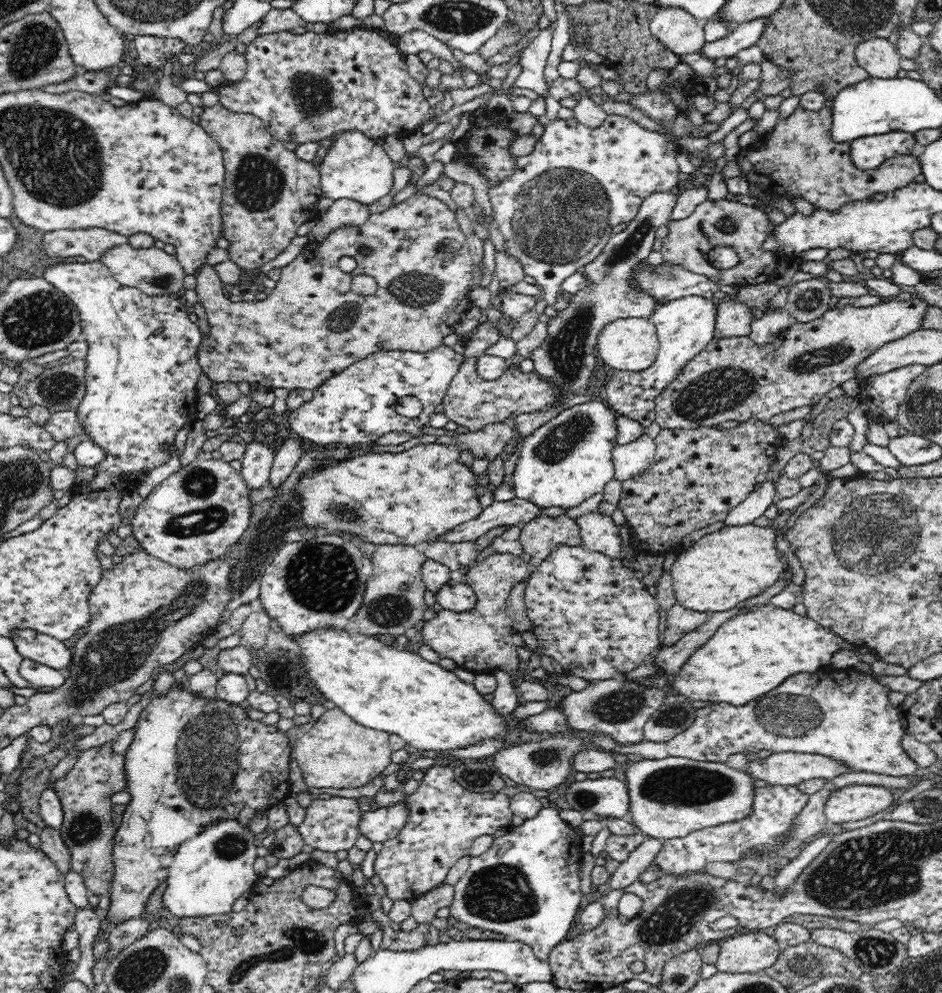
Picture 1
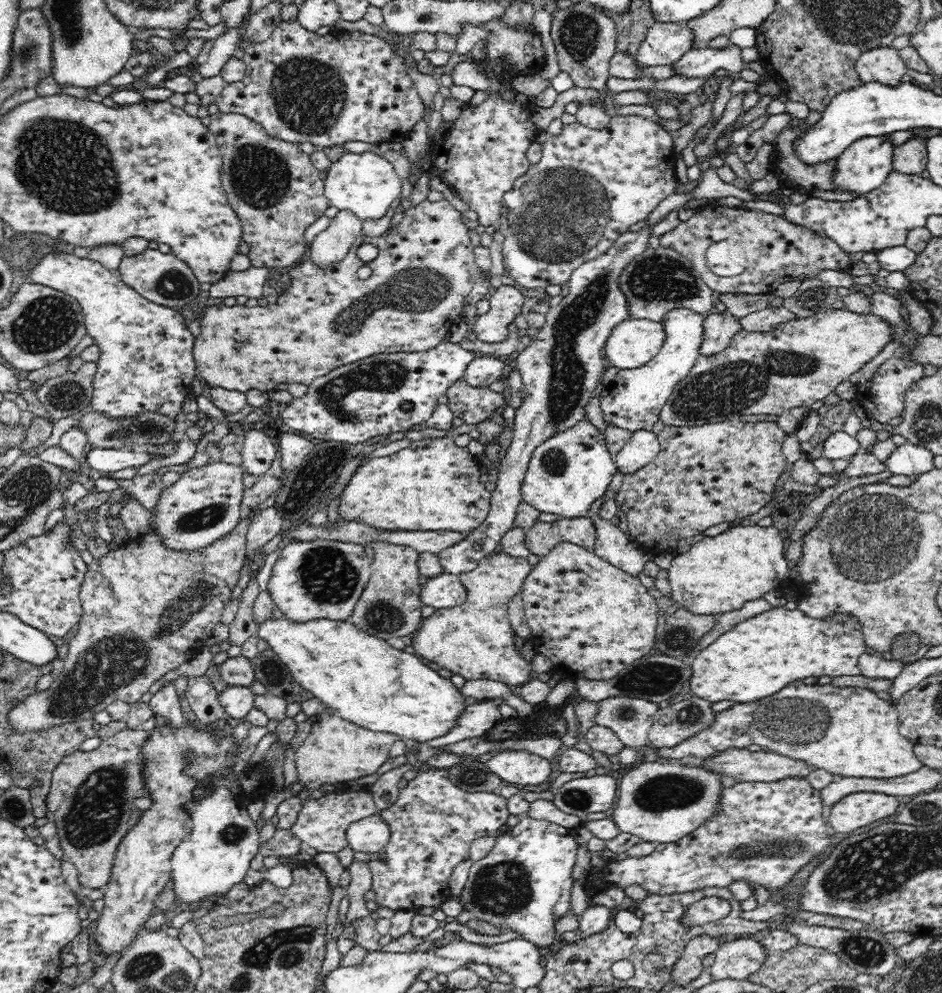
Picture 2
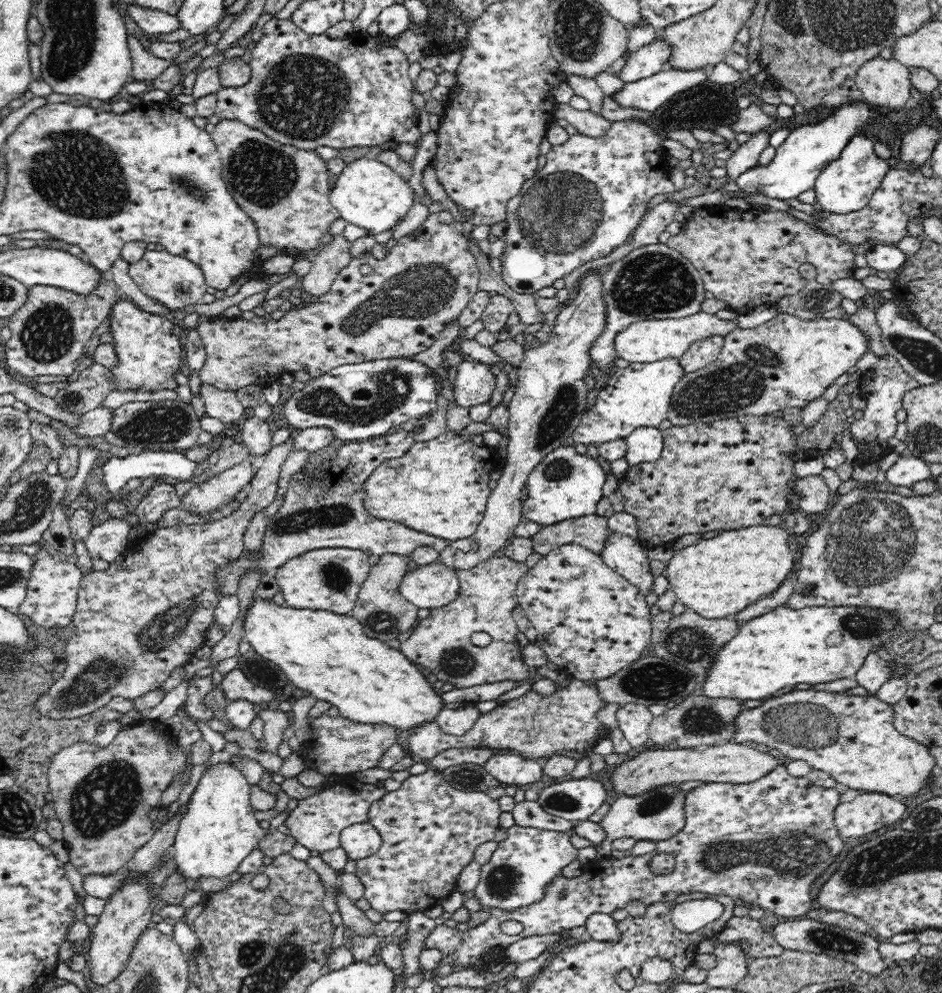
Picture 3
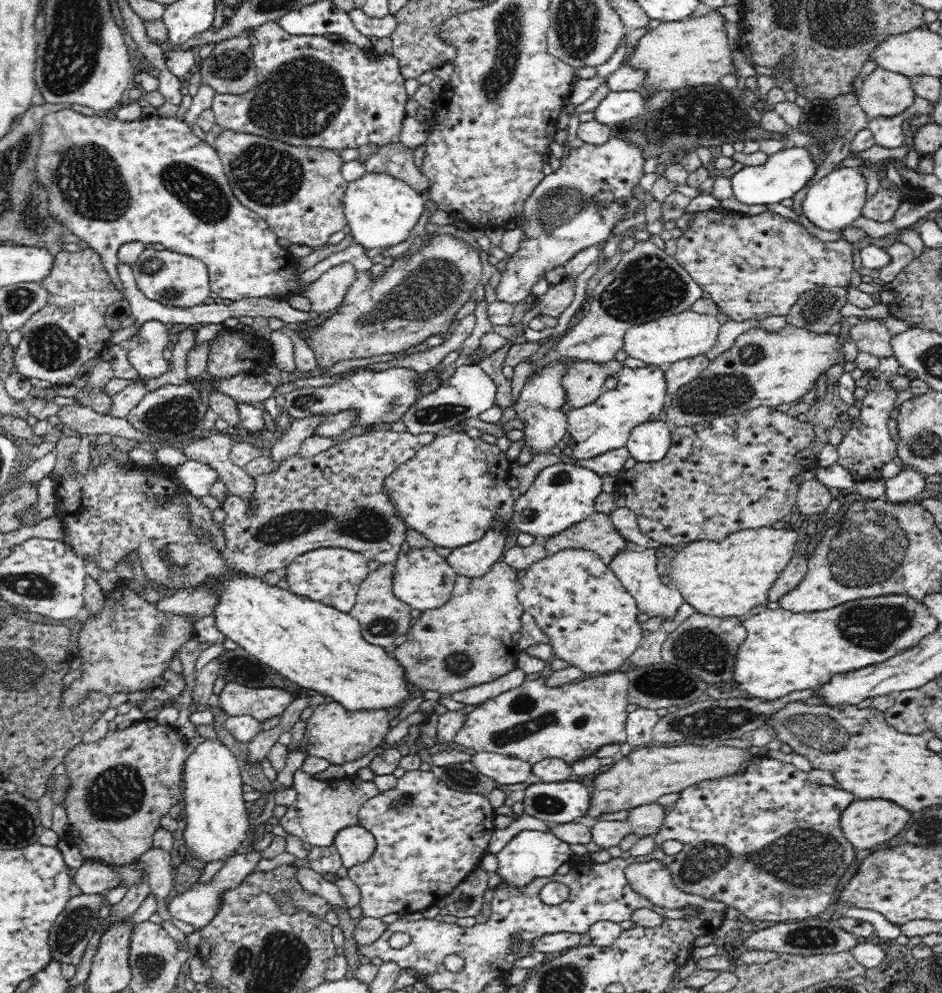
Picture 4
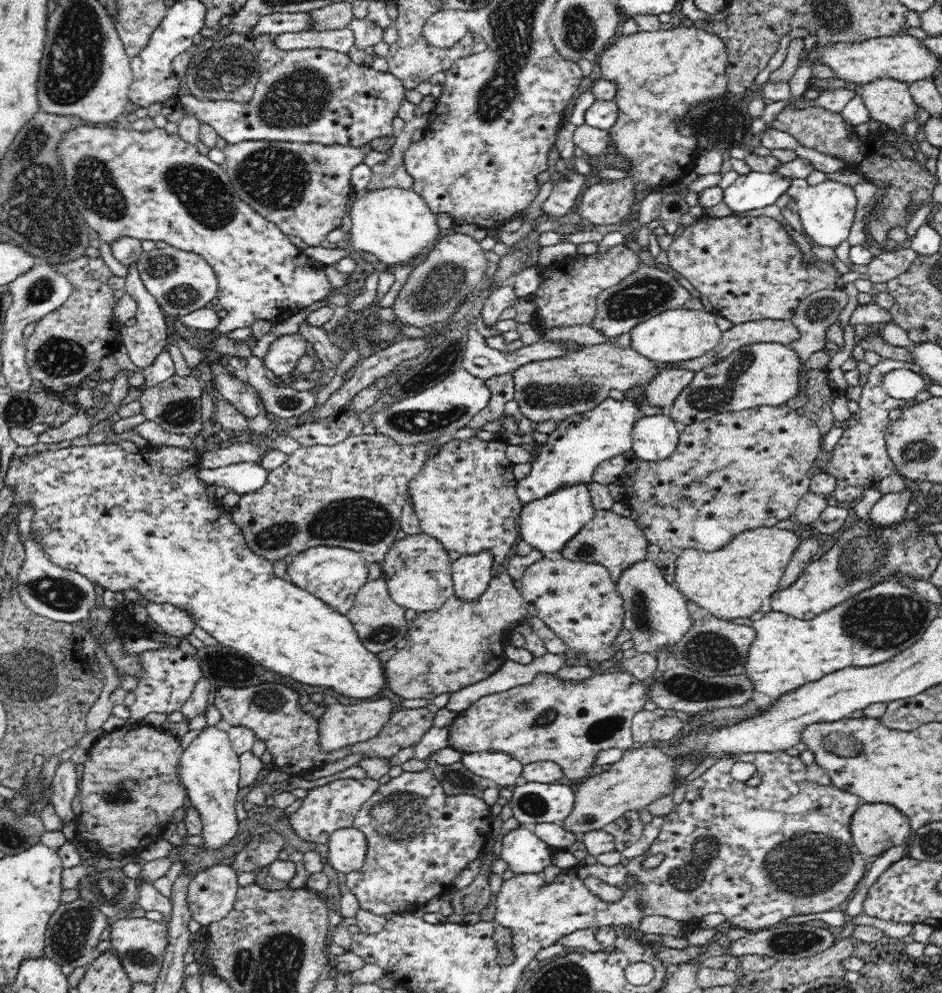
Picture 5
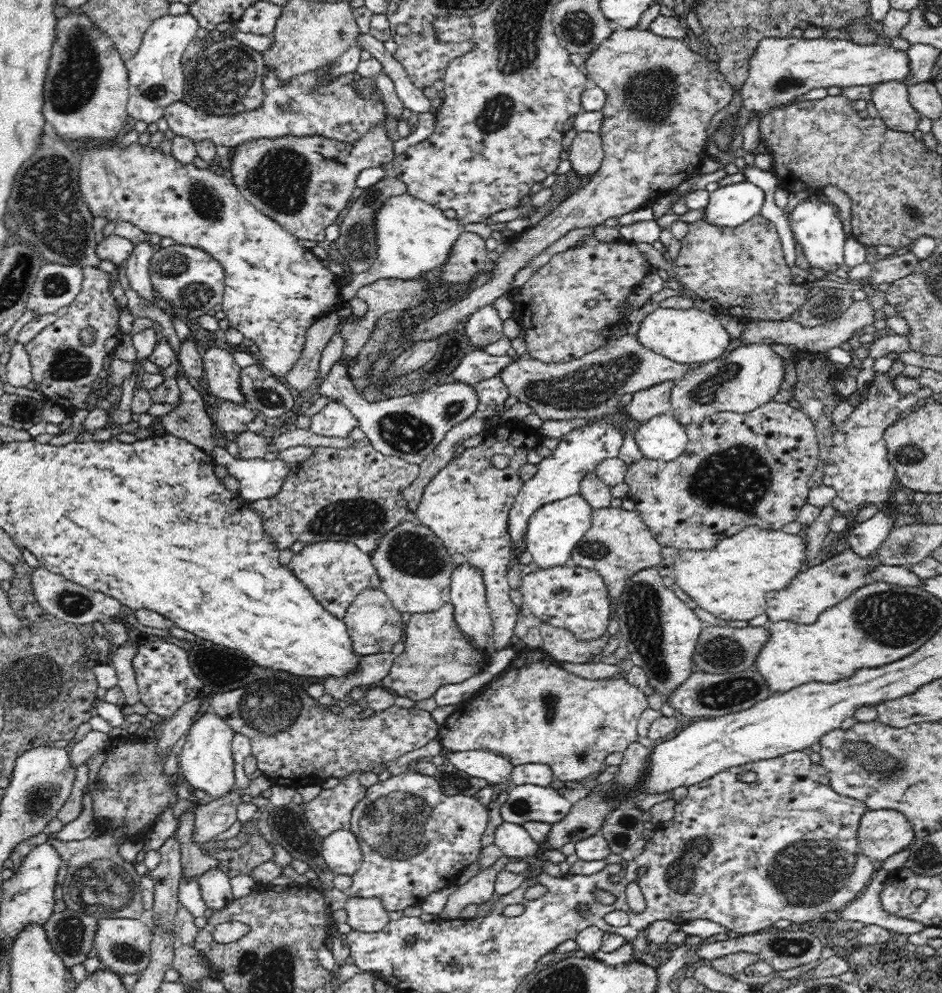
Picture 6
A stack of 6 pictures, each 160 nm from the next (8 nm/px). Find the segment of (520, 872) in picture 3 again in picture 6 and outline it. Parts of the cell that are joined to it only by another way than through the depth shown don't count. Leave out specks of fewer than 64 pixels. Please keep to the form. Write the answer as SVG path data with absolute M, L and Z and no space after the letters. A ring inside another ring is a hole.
M502 822L495 831L495 845L504 856L526 858L534 855L537 842L522 825Z

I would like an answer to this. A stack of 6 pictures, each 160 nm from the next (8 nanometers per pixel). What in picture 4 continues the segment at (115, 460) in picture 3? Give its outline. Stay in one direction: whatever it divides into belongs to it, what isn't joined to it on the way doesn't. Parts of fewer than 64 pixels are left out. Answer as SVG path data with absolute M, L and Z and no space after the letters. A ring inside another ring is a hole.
M190 459L176 467L176 475L184 483L188 493L200 499L210 496L210 488L216 482L222 482L214 468Z

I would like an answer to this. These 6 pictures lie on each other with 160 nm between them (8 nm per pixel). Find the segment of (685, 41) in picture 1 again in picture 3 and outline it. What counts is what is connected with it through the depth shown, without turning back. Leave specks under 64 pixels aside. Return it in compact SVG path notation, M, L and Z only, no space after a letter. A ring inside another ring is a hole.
M654 40L640 43L617 77L624 84L648 78L667 69L670 56L671 46L668 43Z

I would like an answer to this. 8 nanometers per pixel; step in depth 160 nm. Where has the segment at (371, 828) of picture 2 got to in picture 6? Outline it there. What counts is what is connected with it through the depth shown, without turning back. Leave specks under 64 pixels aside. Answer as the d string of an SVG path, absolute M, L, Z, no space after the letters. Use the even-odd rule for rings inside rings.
M335 830L323 837L322 854L333 873L352 876L361 866L362 851L354 833Z

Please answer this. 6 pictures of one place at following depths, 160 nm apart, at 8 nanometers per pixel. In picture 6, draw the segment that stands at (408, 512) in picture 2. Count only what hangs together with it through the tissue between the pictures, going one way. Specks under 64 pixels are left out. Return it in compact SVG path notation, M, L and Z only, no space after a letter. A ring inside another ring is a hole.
M516 420L506 421L506 424L497 424L486 433L478 446L465 449L460 457L452 459L445 468L437 472L425 489L416 510L418 522L428 526L428 529L431 529L436 537L440 537L444 546L451 553L463 554L472 567L480 570L480 575L484 579L484 587L486 587L487 606L493 621L496 650L511 647L510 639L515 636L515 626L519 614L519 609L512 603L509 595L511 588L507 579L510 554L513 550L513 544L511 544L507 532L509 511L525 482L521 478L520 469L528 464L528 453L531 450L536 450L544 439L545 436L541 434L540 428L532 429ZM494 454L508 456L510 465L506 466L504 470L494 468L490 463Z

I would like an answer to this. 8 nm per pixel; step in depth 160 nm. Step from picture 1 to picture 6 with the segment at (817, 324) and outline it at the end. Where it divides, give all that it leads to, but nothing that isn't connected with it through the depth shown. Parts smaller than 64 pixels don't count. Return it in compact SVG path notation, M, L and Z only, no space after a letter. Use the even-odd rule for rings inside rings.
M754 343L728 351L724 358L700 364L674 381L670 392L673 417L683 425L700 422L714 413L747 413L774 398L784 378L784 359L766 343Z

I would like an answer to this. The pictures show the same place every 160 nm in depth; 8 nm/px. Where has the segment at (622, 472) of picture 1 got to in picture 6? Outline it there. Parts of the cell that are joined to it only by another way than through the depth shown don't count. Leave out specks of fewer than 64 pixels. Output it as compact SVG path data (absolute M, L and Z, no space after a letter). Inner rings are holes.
M666 413L648 419L635 431L635 441L644 457L657 461L676 461L687 450L684 425Z

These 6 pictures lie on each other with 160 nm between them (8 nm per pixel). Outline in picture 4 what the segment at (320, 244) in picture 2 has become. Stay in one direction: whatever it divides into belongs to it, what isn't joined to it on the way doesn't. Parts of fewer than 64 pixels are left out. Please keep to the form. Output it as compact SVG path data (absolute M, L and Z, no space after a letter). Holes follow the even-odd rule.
M344 263L330 268L318 280L311 282L303 295L310 298L312 312L326 315L336 310L343 303L346 291L356 280L357 274L351 263Z

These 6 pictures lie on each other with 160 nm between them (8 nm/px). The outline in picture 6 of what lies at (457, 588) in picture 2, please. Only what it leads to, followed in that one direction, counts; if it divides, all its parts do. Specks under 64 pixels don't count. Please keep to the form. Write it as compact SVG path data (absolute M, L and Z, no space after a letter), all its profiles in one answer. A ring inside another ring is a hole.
M404 520L378 540L372 552L372 564L380 579L379 588L400 613L430 613L451 603L454 569L452 553L428 526Z

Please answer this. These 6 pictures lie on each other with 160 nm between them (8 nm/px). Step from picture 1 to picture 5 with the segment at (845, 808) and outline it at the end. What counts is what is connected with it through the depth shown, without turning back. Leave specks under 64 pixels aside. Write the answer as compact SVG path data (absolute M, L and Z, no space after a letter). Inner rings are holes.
M864 803L852 815L850 830L856 848L867 859L904 844L911 824L895 806Z

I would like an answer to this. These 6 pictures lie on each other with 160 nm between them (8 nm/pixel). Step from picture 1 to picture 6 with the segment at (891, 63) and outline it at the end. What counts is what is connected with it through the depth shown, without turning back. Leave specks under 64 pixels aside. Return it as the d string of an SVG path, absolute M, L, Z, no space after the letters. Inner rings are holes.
M888 81L873 87L871 104L877 108L879 118L889 130L902 133L914 133L918 130L921 114L910 104L909 90L900 81Z

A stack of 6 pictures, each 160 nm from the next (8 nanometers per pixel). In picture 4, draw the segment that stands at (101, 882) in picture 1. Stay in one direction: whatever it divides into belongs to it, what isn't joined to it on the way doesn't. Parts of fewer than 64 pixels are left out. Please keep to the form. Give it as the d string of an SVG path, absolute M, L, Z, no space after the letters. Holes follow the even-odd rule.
M142 720L124 730L108 731L97 742L74 745L72 752L63 760L68 778L72 780L63 801L69 818L69 830L64 838L79 848L85 862L128 865L152 848L152 838L160 828L160 819L172 806L182 804L182 770L189 756L186 742L187 739L174 726Z

